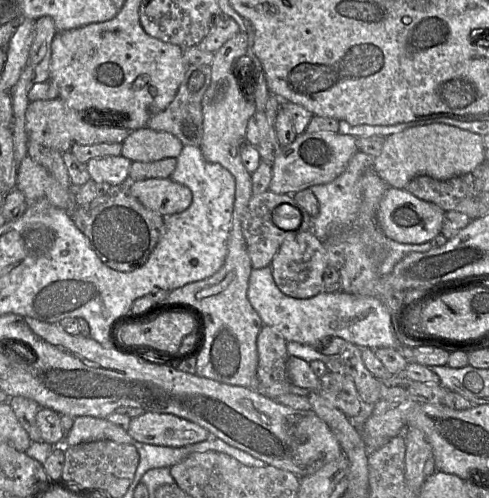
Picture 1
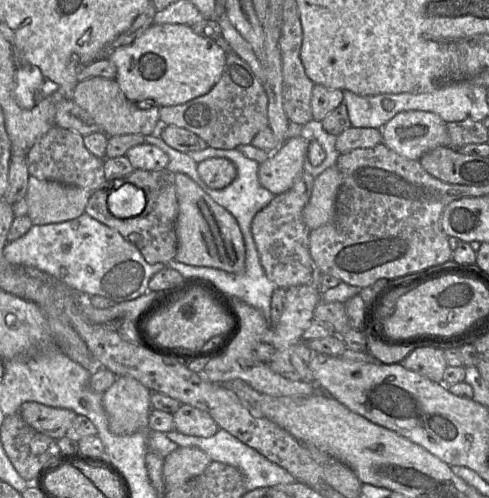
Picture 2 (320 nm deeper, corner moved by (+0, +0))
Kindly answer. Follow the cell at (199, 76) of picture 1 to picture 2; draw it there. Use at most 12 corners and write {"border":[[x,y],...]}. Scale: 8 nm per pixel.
{"border":[[227,52],[214,87],[160,107],[159,121],[211,148],[251,144],[269,125],[268,96]]}

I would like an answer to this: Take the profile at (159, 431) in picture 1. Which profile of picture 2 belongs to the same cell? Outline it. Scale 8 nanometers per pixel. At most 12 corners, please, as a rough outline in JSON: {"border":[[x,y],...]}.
{"border":[[182,404],[175,431],[210,438],[220,429],[208,413]]}

